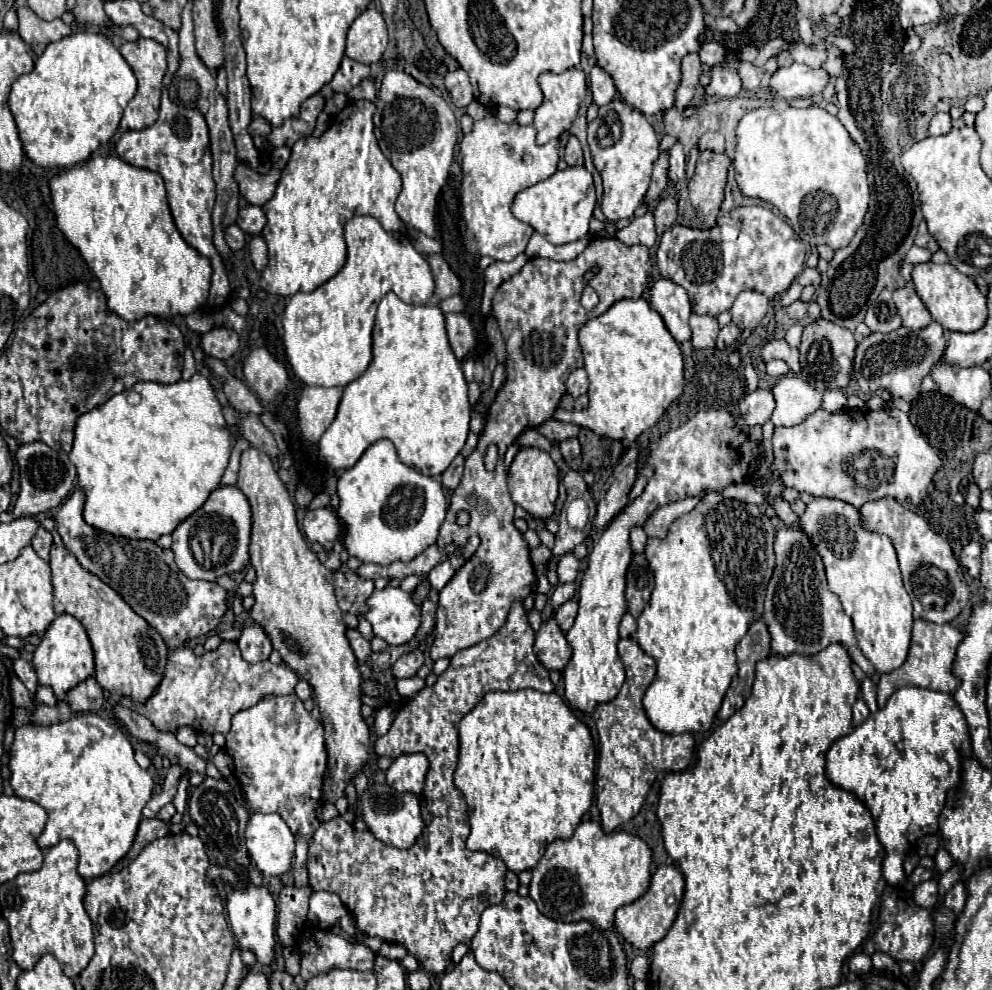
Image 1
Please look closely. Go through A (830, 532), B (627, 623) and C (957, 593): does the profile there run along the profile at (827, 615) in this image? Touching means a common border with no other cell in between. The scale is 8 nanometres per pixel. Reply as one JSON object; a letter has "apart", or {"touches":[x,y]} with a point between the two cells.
{"A":{"touches":[837,596]},"B":"apart","C":"apart"}

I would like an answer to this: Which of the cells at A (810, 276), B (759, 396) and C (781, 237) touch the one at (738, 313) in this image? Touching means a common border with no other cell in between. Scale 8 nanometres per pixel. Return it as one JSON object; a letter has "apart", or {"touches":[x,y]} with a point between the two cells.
{"A":"apart","B":"apart","C":{"touches":[753,290]}}

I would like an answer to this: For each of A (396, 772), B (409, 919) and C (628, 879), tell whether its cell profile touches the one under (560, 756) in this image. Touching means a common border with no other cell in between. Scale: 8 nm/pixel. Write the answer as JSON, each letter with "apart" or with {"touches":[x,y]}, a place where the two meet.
{"A":"apart","B":{"touches":[457,767]},"C":{"touches":[555,839]}}

